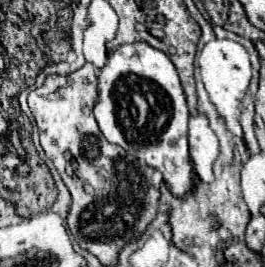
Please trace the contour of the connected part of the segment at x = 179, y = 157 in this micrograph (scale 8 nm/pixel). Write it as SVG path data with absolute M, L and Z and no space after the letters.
M144 41L122 45L116 51L108 53L108 61L100 69L100 75L98 75L98 97L94 101L92 113L96 117L96 123L102 135L110 143L120 145L126 153L138 157L148 167L158 169L164 177L166 187L172 191L174 197L184 197L186 193L194 189L192 181L196 179L196 171L194 171L194 163L192 163L190 147L188 147L190 113L186 107L186 95L184 95L178 71L166 53L162 53L160 49L154 49L152 45Z

